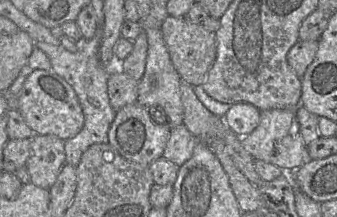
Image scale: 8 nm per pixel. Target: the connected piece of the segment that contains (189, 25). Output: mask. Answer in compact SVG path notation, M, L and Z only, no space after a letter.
M168 17L161 26L162 35L171 62L182 81L195 87L202 85L216 58L216 35L201 24L194 24L186 17Z

